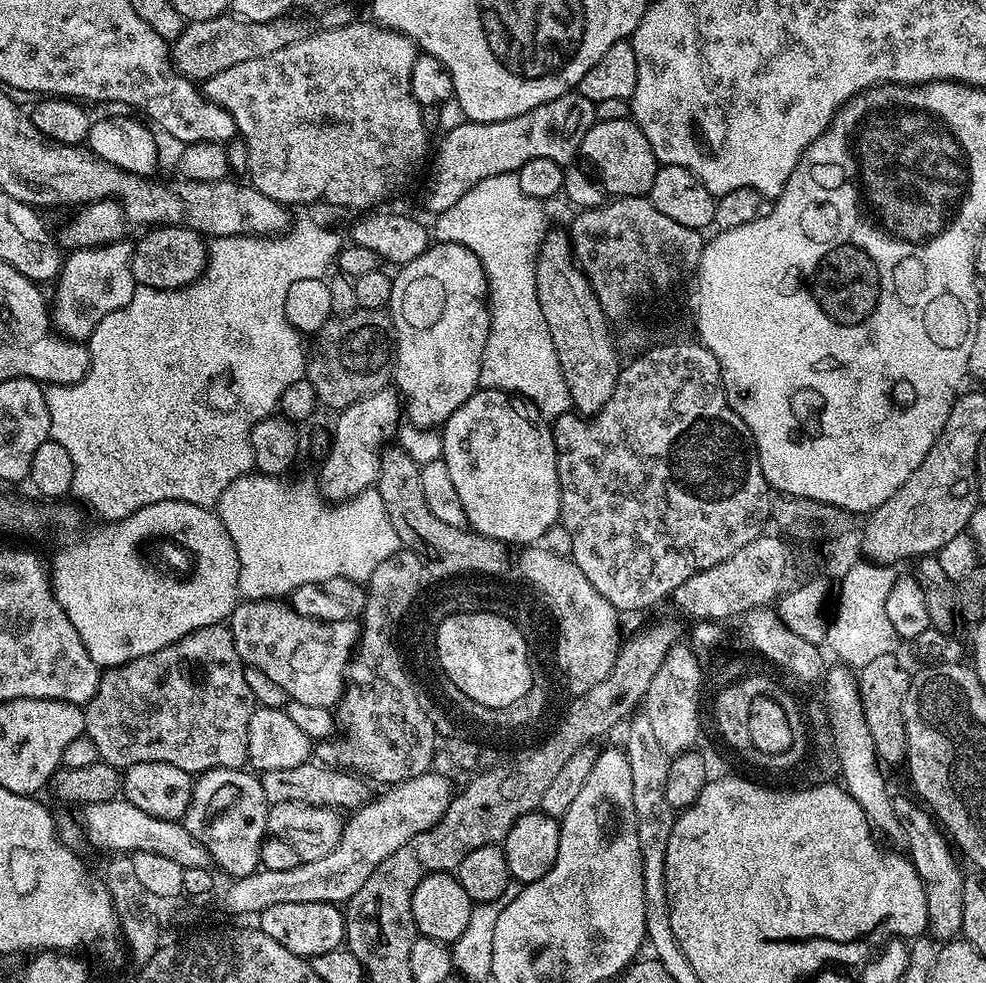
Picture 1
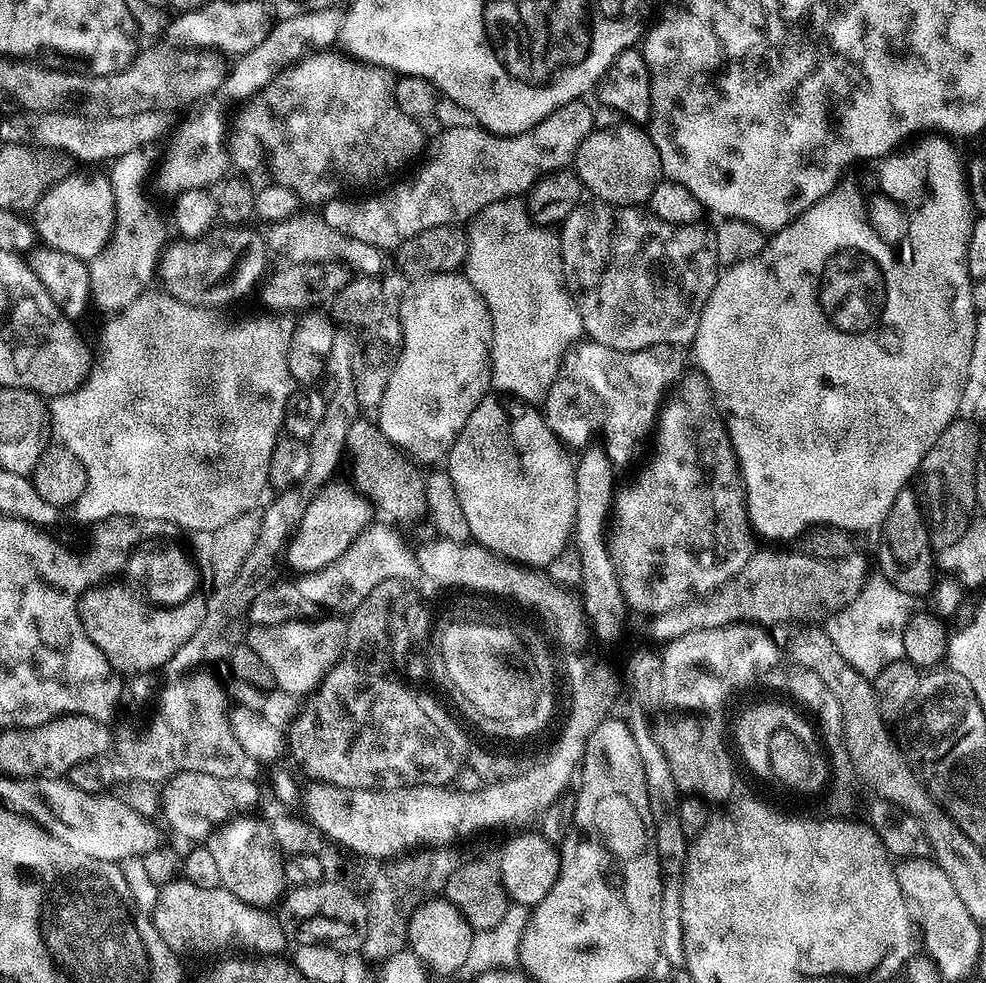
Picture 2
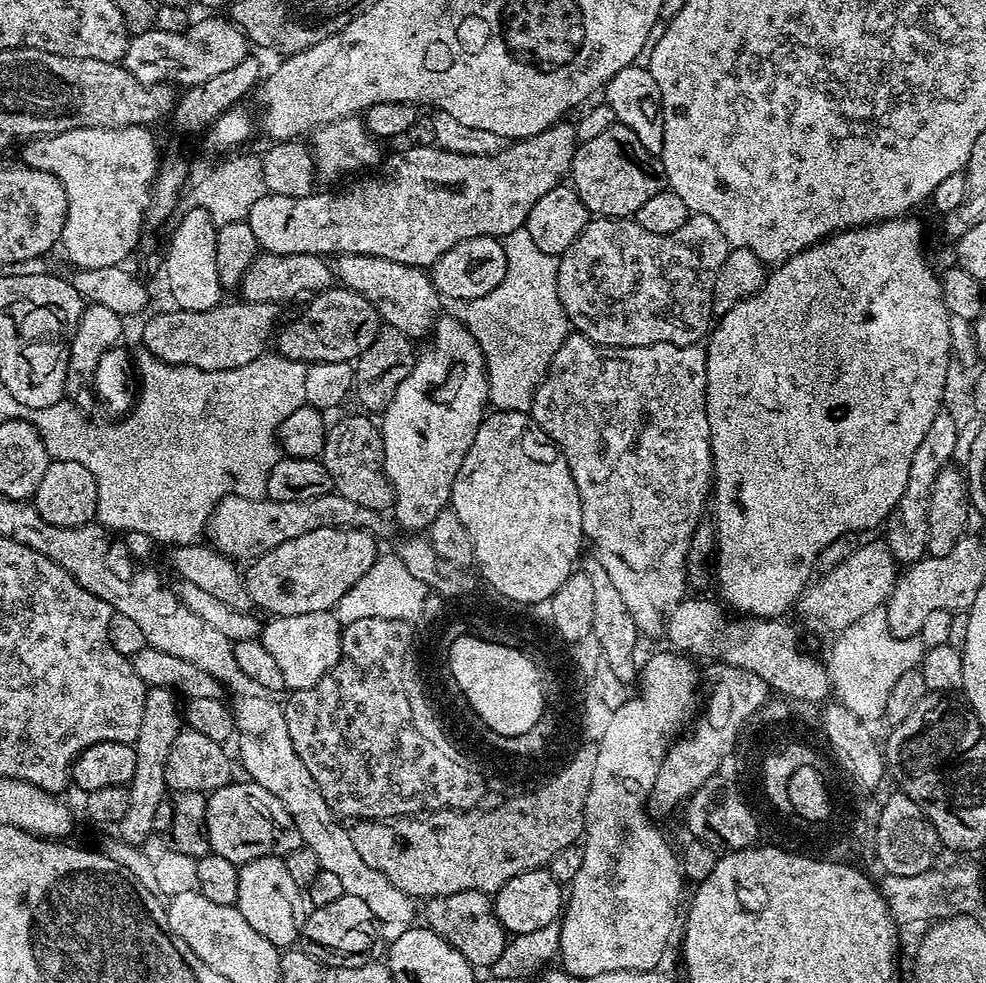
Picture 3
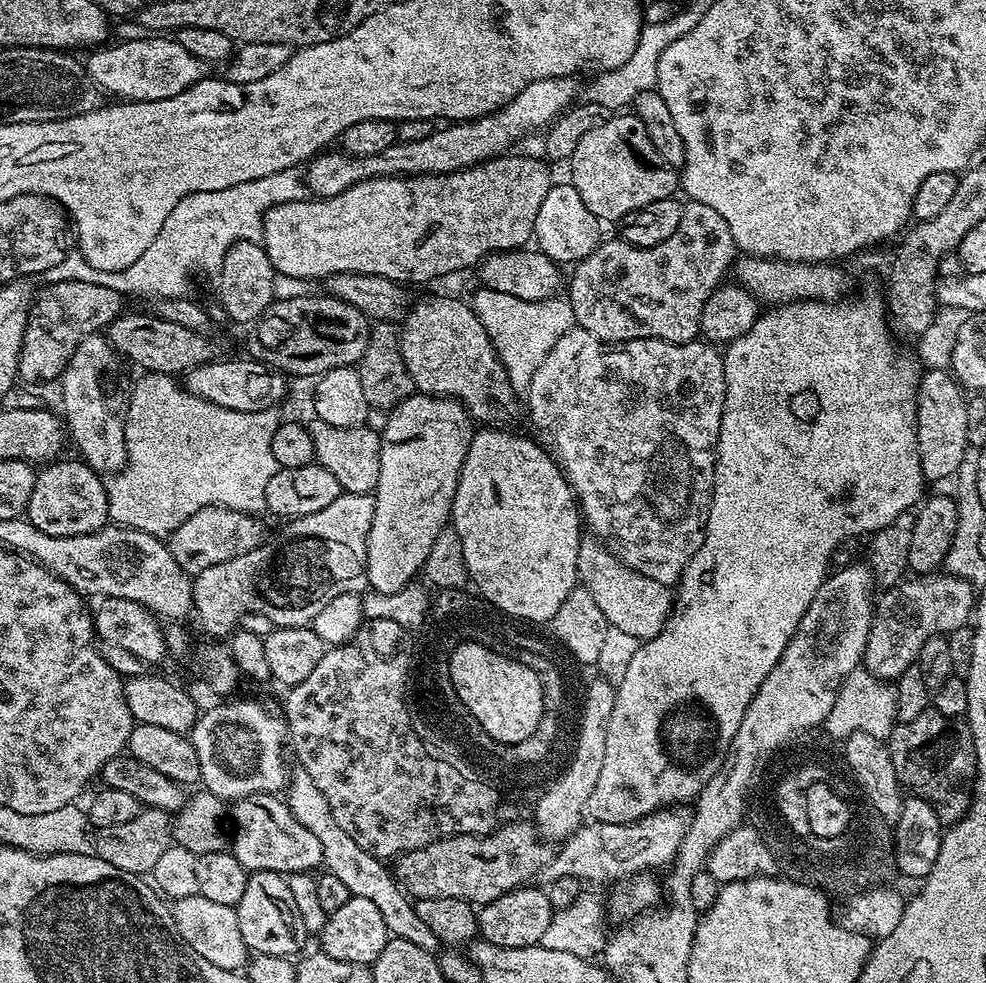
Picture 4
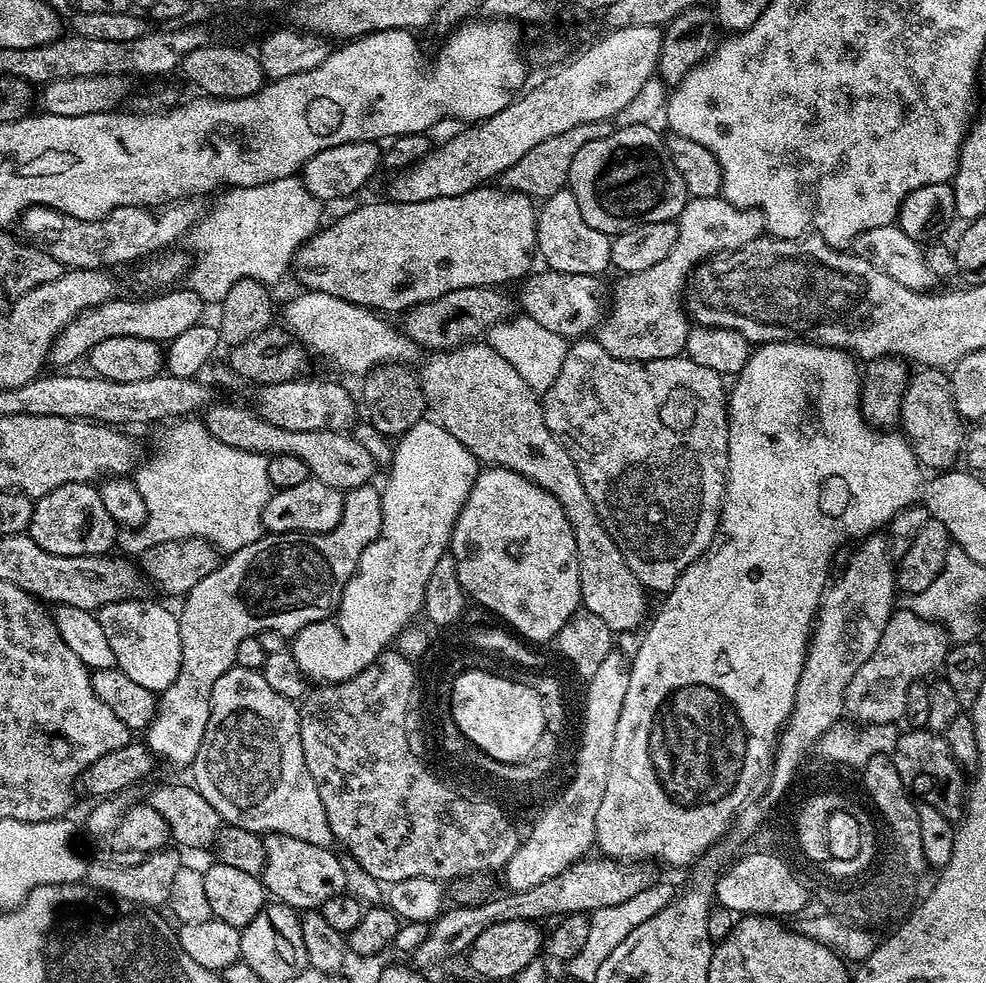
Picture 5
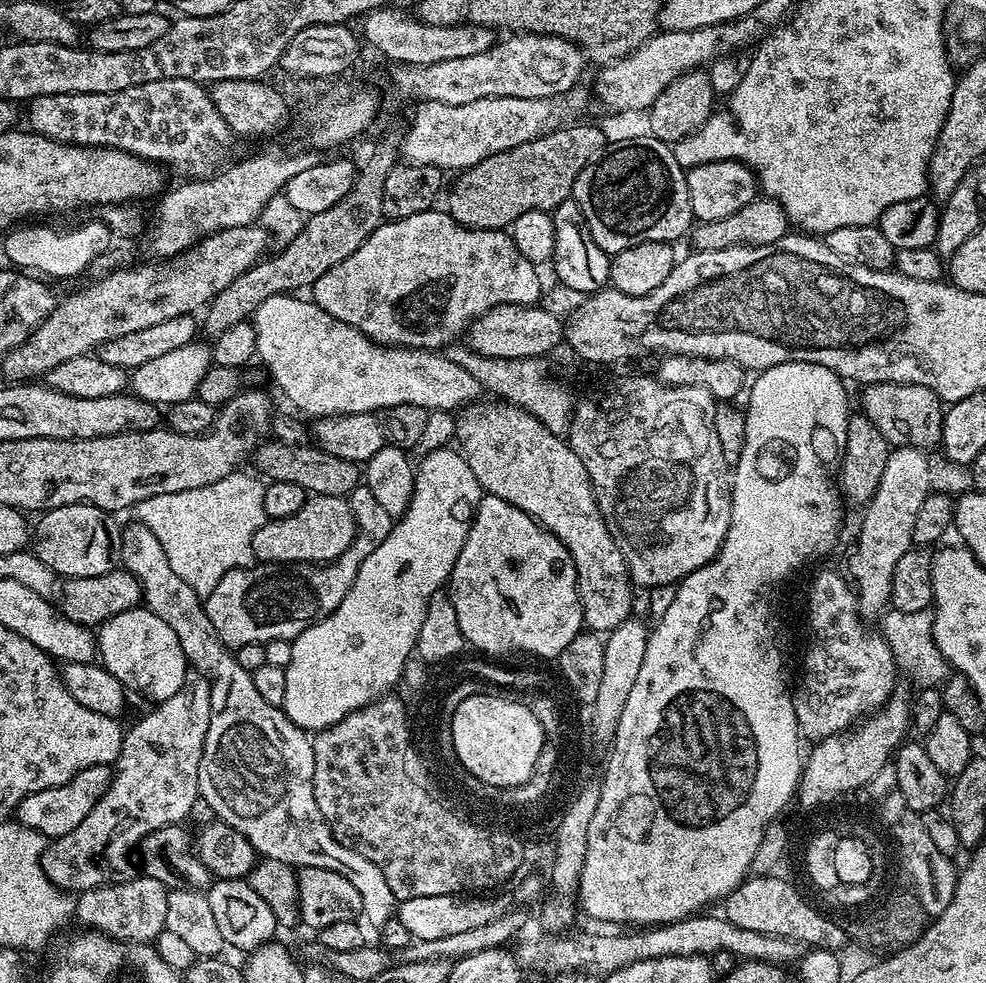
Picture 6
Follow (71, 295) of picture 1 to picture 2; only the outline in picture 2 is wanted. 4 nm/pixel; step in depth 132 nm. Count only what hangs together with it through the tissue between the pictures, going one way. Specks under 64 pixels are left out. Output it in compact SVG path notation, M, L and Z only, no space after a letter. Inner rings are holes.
M135 148L130 154L122 154L111 161L106 179L112 184L114 219L110 239L105 248L87 261L89 294L91 303L104 311L115 314L145 295L147 286L158 272L160 254L166 247L164 224L152 217L152 208L144 201L144 179L152 160L144 148Z

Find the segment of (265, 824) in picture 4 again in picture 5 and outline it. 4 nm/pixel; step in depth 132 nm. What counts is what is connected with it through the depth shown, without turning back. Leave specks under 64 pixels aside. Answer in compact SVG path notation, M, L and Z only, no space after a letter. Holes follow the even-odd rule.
M273 832L263 837L264 871L262 881L265 889L272 892L277 901L293 910L319 910L330 898L345 895L348 873L345 861L335 856L332 848L314 846L302 842L302 838L290 838Z

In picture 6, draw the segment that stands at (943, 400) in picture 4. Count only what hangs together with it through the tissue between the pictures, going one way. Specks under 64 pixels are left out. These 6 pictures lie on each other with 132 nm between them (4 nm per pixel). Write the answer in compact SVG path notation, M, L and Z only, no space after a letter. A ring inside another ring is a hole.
M870 384L863 389L864 392L860 396L860 404L863 415L870 418L870 422L874 422L874 426L878 426L878 430L882 430L882 434L887 438L889 445L892 446L907 446L910 448L919 448L923 450L932 450L932 447L939 445L942 438L942 426L944 425L944 413L946 411L945 405L934 394L934 390L930 390L926 386L914 386L913 384Z

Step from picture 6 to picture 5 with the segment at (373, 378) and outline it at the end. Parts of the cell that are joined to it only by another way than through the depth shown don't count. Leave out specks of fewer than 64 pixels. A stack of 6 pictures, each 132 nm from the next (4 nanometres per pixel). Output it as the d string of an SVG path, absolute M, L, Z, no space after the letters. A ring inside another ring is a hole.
M307 290L301 293L301 296L294 297L285 306L283 323L287 331L309 353L317 352L334 367L341 368L344 372L367 374L382 364L407 365L410 362L408 360L418 355L416 343L409 340L399 327L391 328L384 321L387 319L373 309L364 308L361 304L351 304L334 294Z

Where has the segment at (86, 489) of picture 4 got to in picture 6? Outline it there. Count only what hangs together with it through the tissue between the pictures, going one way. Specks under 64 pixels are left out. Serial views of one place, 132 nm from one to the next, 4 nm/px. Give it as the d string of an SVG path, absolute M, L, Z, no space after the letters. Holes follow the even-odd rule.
M71 504L49 508L40 518L34 524L34 551L37 558L57 577L74 580L94 578L118 568L122 528L112 521L115 519L109 513L98 506Z

